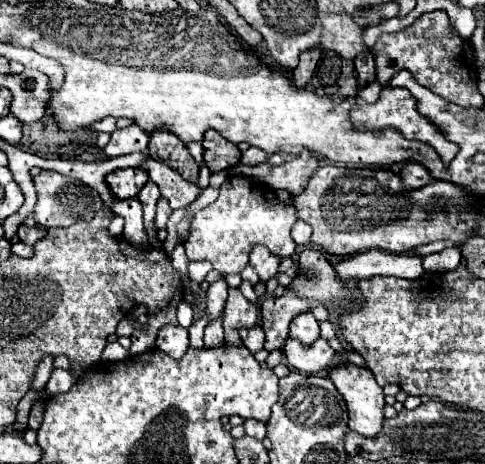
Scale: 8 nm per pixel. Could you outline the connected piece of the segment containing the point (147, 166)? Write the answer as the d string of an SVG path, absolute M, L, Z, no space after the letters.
M146 158L140 164L140 168L144 168L144 172L148 172L150 182L154 182L160 188L160 194L168 200L172 210L192 204L200 194L200 188L196 184L184 180L178 172L174 172L172 168L168 168L166 164L162 164L158 160Z

